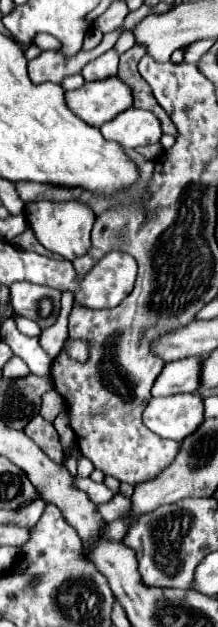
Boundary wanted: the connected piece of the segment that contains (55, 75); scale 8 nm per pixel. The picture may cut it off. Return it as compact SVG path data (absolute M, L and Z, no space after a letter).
M119 30L105 34L97 48L79 50L75 54L75 58L67 58L61 52L55 52L55 50L43 50L35 60L29 62L29 78L35 84L43 84L43 82L61 84L63 78L79 74L89 60L93 60L93 58L101 56L103 52L107 52L109 48L113 48L117 38L119 38Z

